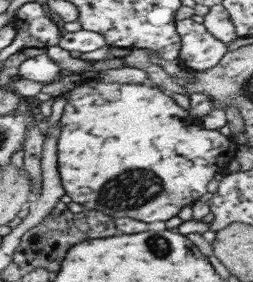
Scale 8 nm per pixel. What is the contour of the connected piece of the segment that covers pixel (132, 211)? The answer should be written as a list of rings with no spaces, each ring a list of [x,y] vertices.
[[[97,78],[92,81],[87,80],[83,84],[78,82],[67,97],[59,125],[60,132],[58,132],[56,140],[56,166],[66,196],[69,196],[72,202],[82,204],[85,210],[99,211],[112,218],[114,216],[116,218],[126,217],[139,222],[151,223],[167,221],[176,217],[182,208],[188,206],[188,204],[191,205],[199,196],[207,192],[206,184],[212,180],[216,172],[221,172],[223,166],[228,161],[232,161],[235,156],[236,144],[234,142],[226,136],[222,136],[218,130],[204,129],[198,119],[188,116],[185,110],[174,104],[173,100],[162,92],[162,88],[158,88],[147,81],[141,84],[102,83]]]

